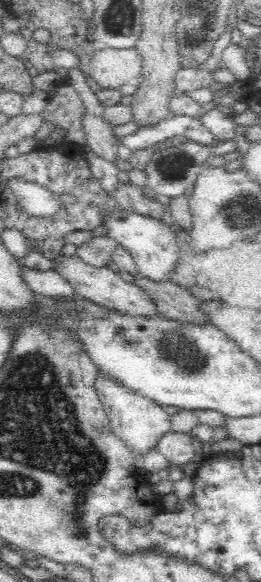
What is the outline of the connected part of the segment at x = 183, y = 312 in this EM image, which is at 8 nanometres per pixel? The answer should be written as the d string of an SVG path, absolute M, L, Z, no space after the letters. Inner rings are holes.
M136 274L133 284L151 297L157 311L165 317L196 323L206 321L205 314L199 308L199 298L171 279L156 281Z

